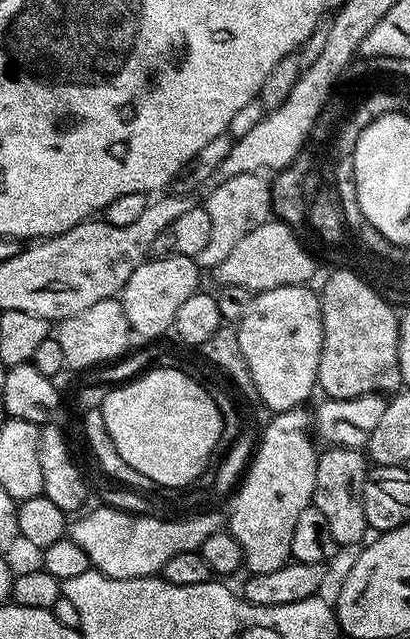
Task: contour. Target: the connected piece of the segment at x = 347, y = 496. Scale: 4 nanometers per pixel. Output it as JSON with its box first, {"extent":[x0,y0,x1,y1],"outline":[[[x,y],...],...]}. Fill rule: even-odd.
{"extent":[313,447,369,546],"outline":[[[327,447],[318,454],[318,459],[313,504],[329,522],[329,531],[333,535],[336,546],[355,544],[358,546],[360,544],[358,541],[369,533],[363,506],[363,484],[369,472],[368,458],[358,449]]]}

